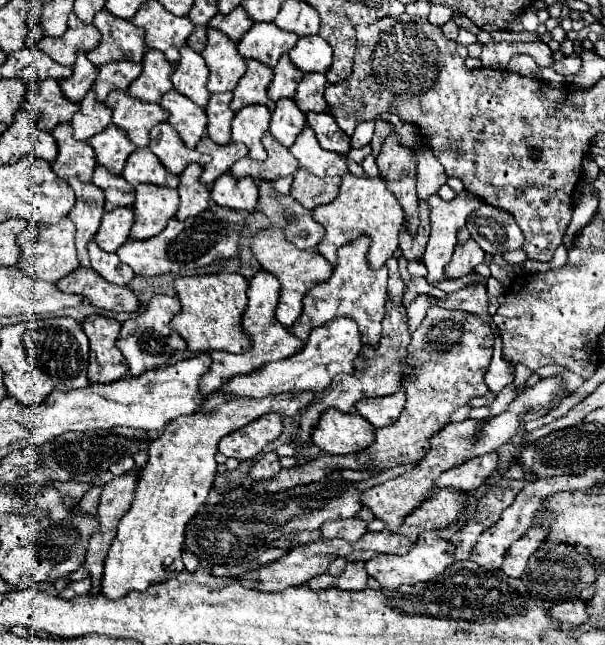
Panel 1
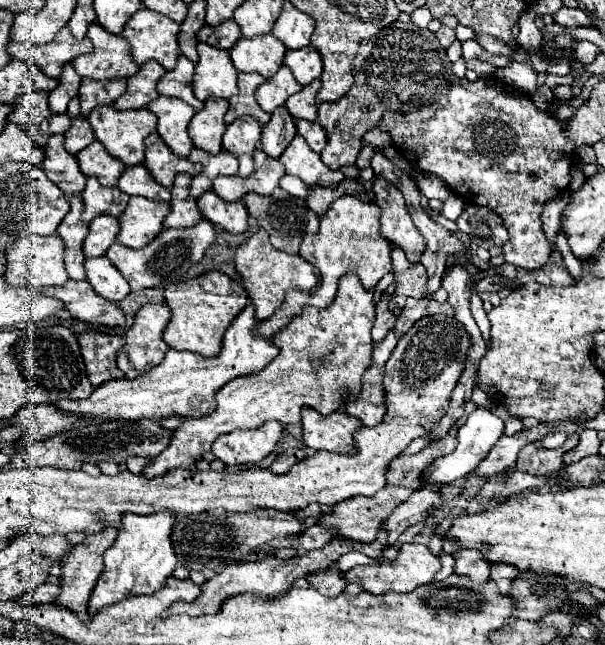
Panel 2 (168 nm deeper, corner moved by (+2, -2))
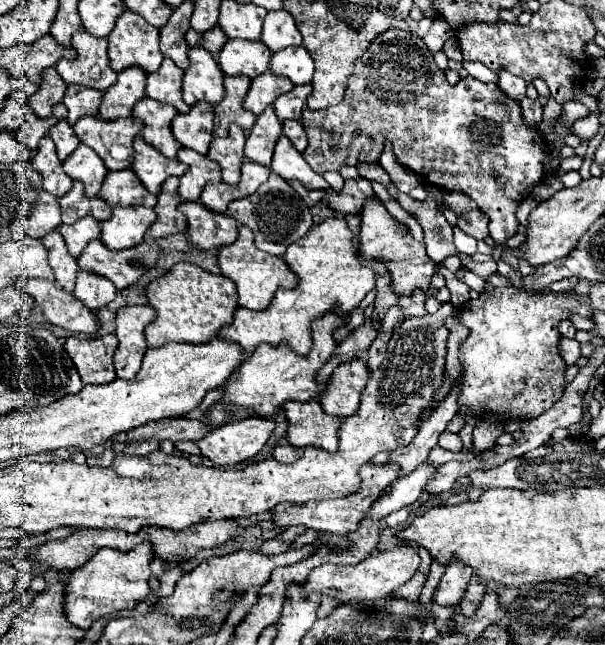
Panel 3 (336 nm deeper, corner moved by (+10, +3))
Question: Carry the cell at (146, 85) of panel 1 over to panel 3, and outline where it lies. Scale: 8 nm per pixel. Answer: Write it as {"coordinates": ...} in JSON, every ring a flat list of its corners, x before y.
{"coordinates":[[128,67,118,73,118,81,104,91,104,99,100,105,100,115,106,121,114,121,118,117,130,117,136,101,146,97,146,71,140,67]]}

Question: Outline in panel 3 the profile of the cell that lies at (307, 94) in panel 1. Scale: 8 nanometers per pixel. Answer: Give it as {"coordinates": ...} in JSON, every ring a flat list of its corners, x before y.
{"coordinates":[[300,85,300,87,294,87,292,91,280,95,276,101,274,101,274,111,278,115,280,121,286,121,286,119,300,119,304,107,306,107,306,99,312,91,312,85]]}

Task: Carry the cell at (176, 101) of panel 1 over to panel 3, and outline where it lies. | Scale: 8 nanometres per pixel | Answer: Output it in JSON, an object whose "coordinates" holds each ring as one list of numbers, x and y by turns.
{"coordinates":[[144,97,134,105,132,115,144,121,142,137,154,145,166,157,176,157,176,151,182,147,172,135,172,119,178,115,176,107,162,105,156,99]]}

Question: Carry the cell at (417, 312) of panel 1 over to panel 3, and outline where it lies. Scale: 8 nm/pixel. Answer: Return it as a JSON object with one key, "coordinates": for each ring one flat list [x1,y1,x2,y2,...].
{"coordinates":[[354,359,340,363,328,379,326,395,320,397,324,411,336,417,350,417,358,413,360,395,368,383,368,377,370,371,366,369,366,361]]}

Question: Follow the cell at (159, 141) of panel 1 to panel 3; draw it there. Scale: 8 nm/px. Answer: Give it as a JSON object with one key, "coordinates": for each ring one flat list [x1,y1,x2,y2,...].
{"coordinates":[[140,135,134,139,134,161,132,169,142,181,142,185,158,195,160,187,166,177,170,175,182,175,186,171,184,163,178,163,178,159,168,159,164,157,158,149,154,149,150,143,146,143]]}

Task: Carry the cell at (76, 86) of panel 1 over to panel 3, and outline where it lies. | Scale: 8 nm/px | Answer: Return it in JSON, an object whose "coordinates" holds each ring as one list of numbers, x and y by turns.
{"coordinates":[[54,67,42,71,42,83,40,89,28,99,28,107,38,115,38,117,50,117,52,107,62,101,66,93,66,83,58,75]]}

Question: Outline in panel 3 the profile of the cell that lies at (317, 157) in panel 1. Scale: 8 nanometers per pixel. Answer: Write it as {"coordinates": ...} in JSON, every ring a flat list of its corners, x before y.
{"coordinates":[[286,135,278,139,270,167,282,179,298,179,308,189,326,191,330,187,322,175,314,175,314,171,310,171,310,165,302,159,302,153,294,151,294,145,290,143,290,139,286,139]]}

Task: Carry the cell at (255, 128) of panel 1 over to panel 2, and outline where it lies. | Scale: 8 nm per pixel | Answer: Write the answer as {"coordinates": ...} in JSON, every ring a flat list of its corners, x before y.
{"coordinates":[[242,116,242,120,236,120,228,126,228,130,222,136,222,148,230,154,234,154,240,162,238,176,248,178,254,170,252,166,252,154,256,148,256,142,260,140,262,126,256,120,250,120,248,116]]}

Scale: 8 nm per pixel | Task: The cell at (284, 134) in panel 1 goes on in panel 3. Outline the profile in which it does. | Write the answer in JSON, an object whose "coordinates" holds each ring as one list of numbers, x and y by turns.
{"coordinates":[[266,107,264,113,256,119,248,139,246,139,246,149,244,155,250,161,262,163,262,165,270,165,272,153,274,153,274,145,278,141,278,137,282,135,282,123,276,117,276,111,272,107]]}

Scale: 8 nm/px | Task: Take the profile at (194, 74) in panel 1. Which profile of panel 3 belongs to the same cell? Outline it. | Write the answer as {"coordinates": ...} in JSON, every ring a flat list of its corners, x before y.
{"coordinates":[[164,59,162,67,154,73,148,73,148,83,146,83,146,95,160,101,174,105,180,113,188,113,190,105,184,103,182,91,180,91,180,81,182,81,184,71,176,67,172,59]]}

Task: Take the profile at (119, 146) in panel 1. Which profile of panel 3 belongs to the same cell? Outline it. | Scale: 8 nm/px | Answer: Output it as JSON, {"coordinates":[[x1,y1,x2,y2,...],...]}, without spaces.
{"coordinates":[[80,143,74,155,70,155,70,159,64,161,64,171,72,179,82,181,86,185,86,195,90,197,98,195,102,181,108,173,106,167,102,167,102,161,98,159,98,155,94,155,94,151,90,151,90,147,86,147,84,143]]}

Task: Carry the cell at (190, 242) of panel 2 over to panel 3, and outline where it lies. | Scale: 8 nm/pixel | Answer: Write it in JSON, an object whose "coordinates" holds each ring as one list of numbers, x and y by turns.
{"coordinates":[[94,239,78,257,78,265,84,271,108,277,116,289,126,289,146,275,160,257,162,249,156,239,146,239,140,245,122,251,110,251,100,239]]}

